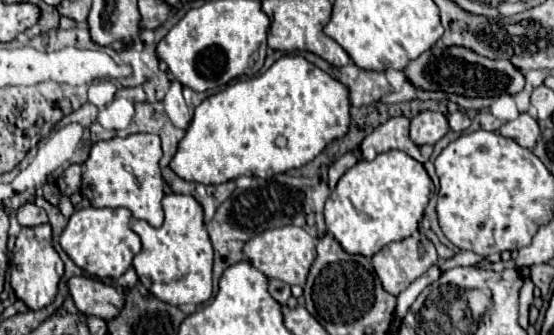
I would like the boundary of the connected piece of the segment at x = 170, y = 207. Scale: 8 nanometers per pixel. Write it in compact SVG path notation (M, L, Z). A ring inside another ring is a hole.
M168 194L162 200L162 208L164 208L164 224L160 228L152 228L148 222L142 220L132 220L130 228L140 236L142 240L142 250L134 256L132 266L140 278L140 282L146 286L146 290L150 290L158 300L162 302L170 302L170 304L186 304L186 302L194 302L194 304L202 304L212 296L212 244L208 238L208 232L204 228L204 212L202 206L196 198L186 196L186 194ZM196 272L196 280L190 280L188 274Z

